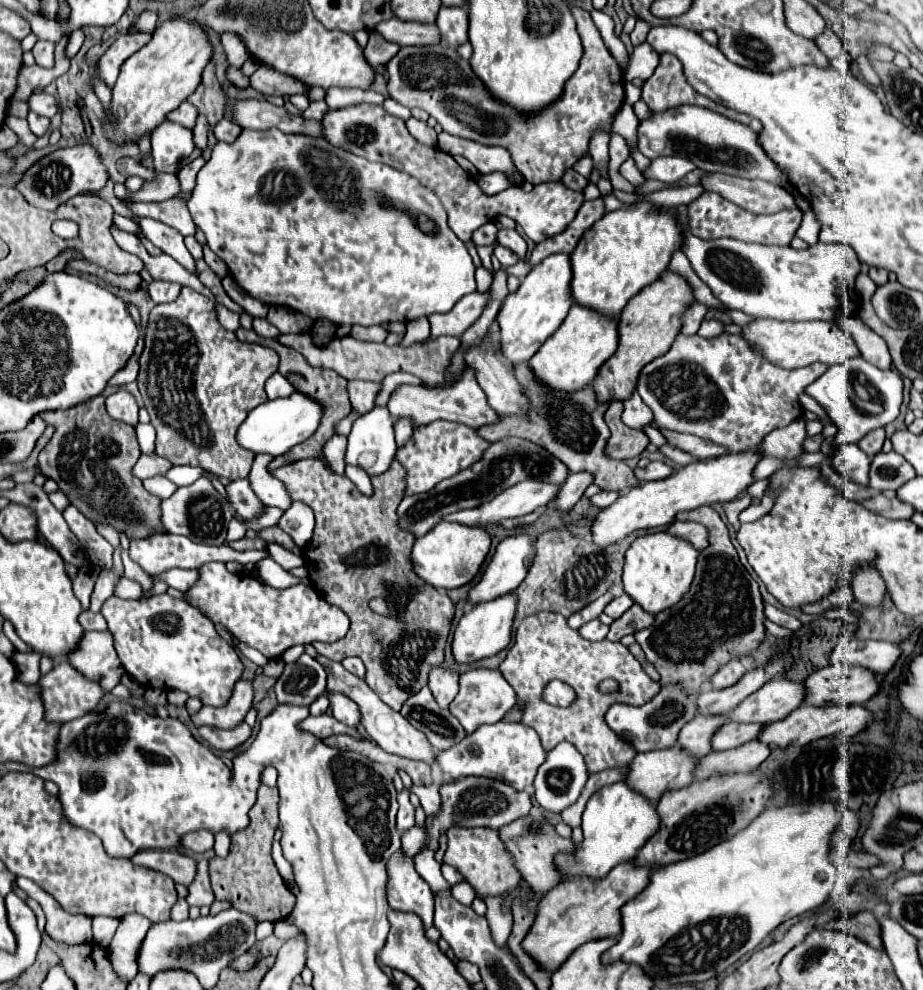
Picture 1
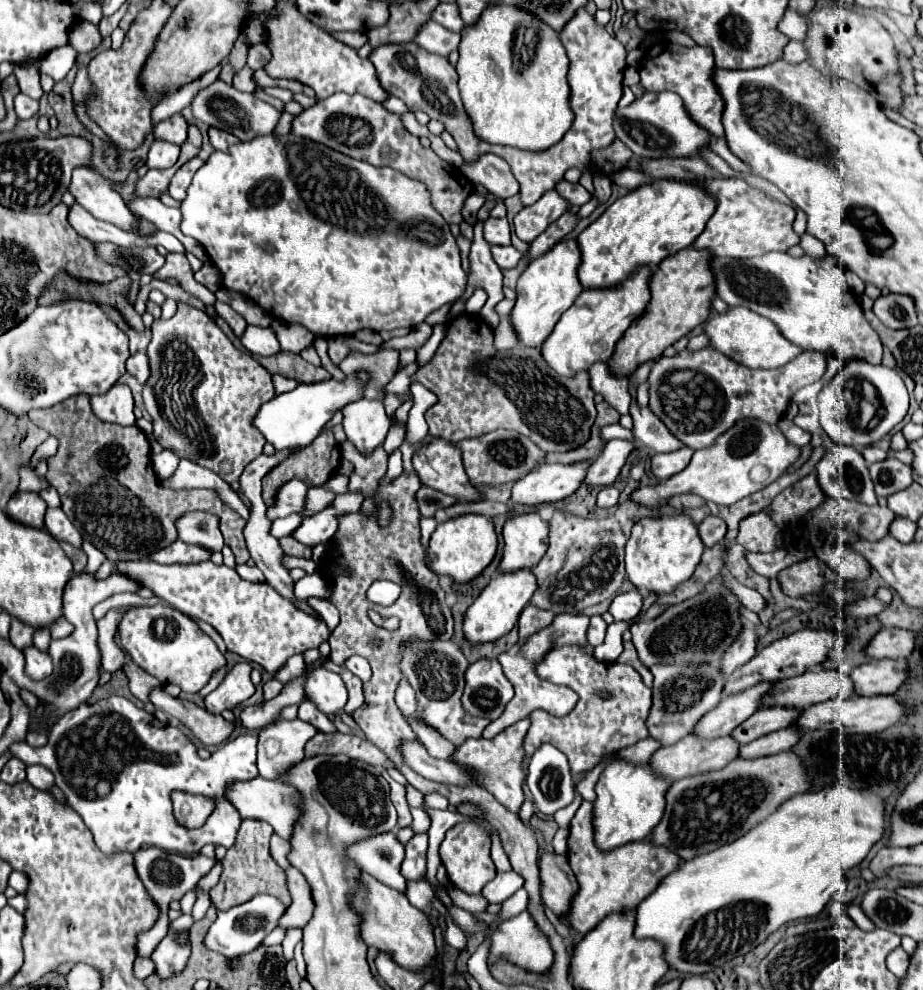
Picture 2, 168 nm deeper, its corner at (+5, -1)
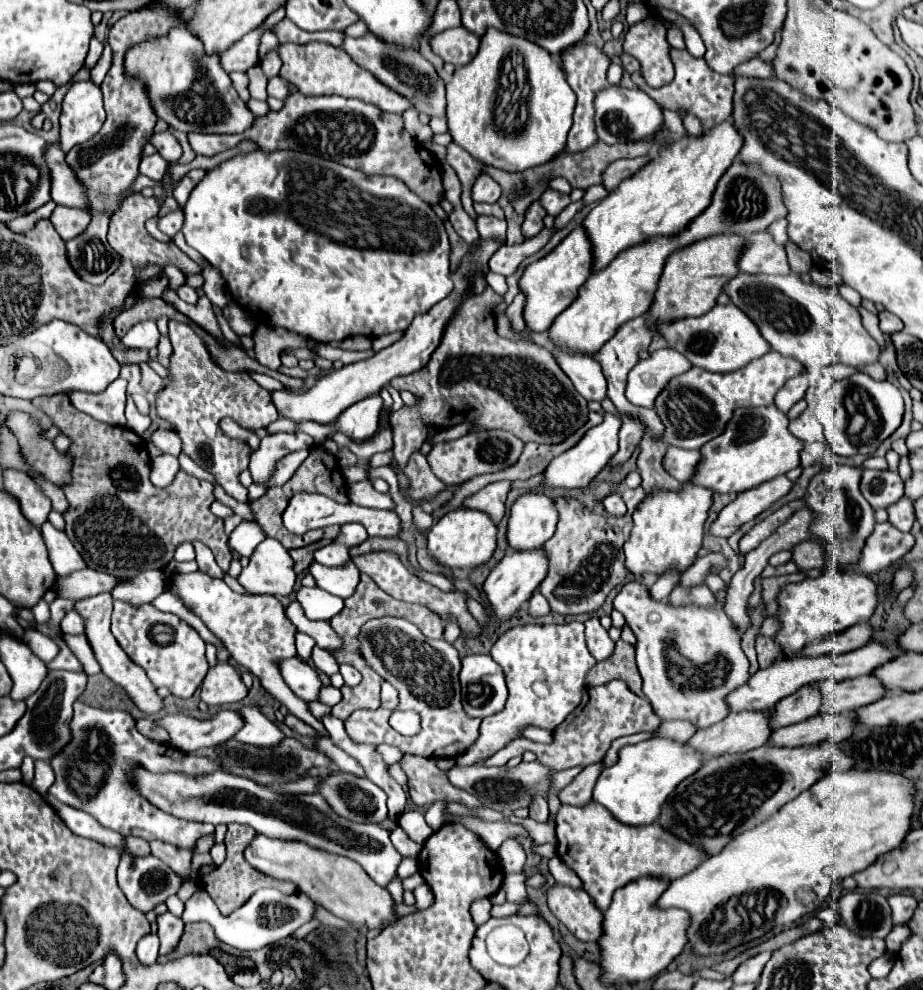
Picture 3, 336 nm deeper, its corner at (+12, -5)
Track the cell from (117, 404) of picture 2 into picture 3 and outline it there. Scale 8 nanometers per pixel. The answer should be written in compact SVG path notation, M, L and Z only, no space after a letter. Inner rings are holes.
M116 378L100 394L72 392L70 400L80 412L96 418L98 422L104 422L110 426L126 426L126 418L124 418L126 380L122 380L122 378Z

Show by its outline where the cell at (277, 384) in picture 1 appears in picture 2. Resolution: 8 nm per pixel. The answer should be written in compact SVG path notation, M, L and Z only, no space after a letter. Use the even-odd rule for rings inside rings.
M273 374L273 386L275 386L275 392L287 392L287 390L293 390L297 386L295 380L291 378L285 378L285 376L279 376L279 374Z

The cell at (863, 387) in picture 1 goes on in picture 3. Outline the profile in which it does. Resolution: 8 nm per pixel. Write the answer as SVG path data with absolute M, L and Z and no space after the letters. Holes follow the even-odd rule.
M856 372L850 378L836 382L824 394L824 398L816 404L814 414L816 414L818 422L824 426L824 436L826 436L828 446L838 456L872 454L880 446L880 442L886 440L900 426L902 414L904 414L904 400L902 400L900 390L894 384L890 384L888 380L876 382L872 376L868 376L864 372ZM872 400L876 400L876 408L872 404Z

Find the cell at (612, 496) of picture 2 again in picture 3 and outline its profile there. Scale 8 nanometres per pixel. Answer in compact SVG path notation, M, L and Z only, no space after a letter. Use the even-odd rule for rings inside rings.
M608 494L604 500L602 500L602 506L604 506L604 510L608 512L608 514L612 514L612 516L622 516L624 512L626 512L626 506L624 506L624 502L622 502L622 498L620 498L620 494Z

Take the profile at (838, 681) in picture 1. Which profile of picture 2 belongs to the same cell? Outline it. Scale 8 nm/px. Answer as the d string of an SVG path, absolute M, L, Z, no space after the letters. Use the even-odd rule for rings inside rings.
M869 660L849 674L859 696L895 694L907 678L907 660Z

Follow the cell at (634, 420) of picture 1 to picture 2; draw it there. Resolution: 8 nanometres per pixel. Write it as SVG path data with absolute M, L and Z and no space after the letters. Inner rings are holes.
M595 362L589 370L589 384L591 390L595 394L601 394L605 402L609 402L615 410L619 410L619 414L627 414L629 412L629 380L625 376L615 376L611 372L611 368L607 366L607 362Z

